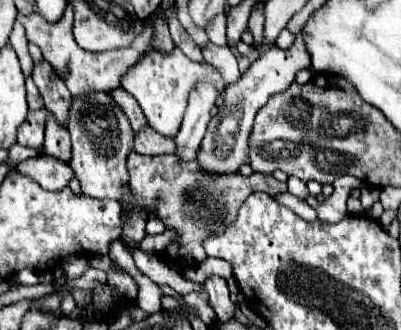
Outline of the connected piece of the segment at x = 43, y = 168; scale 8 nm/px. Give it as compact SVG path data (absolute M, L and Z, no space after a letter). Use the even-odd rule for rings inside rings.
M44 153L34 157L34 159L22 161L16 167L16 171L20 175L26 175L26 177L34 179L46 191L60 191L74 177L72 169L62 159L56 159L56 157L44 155Z

